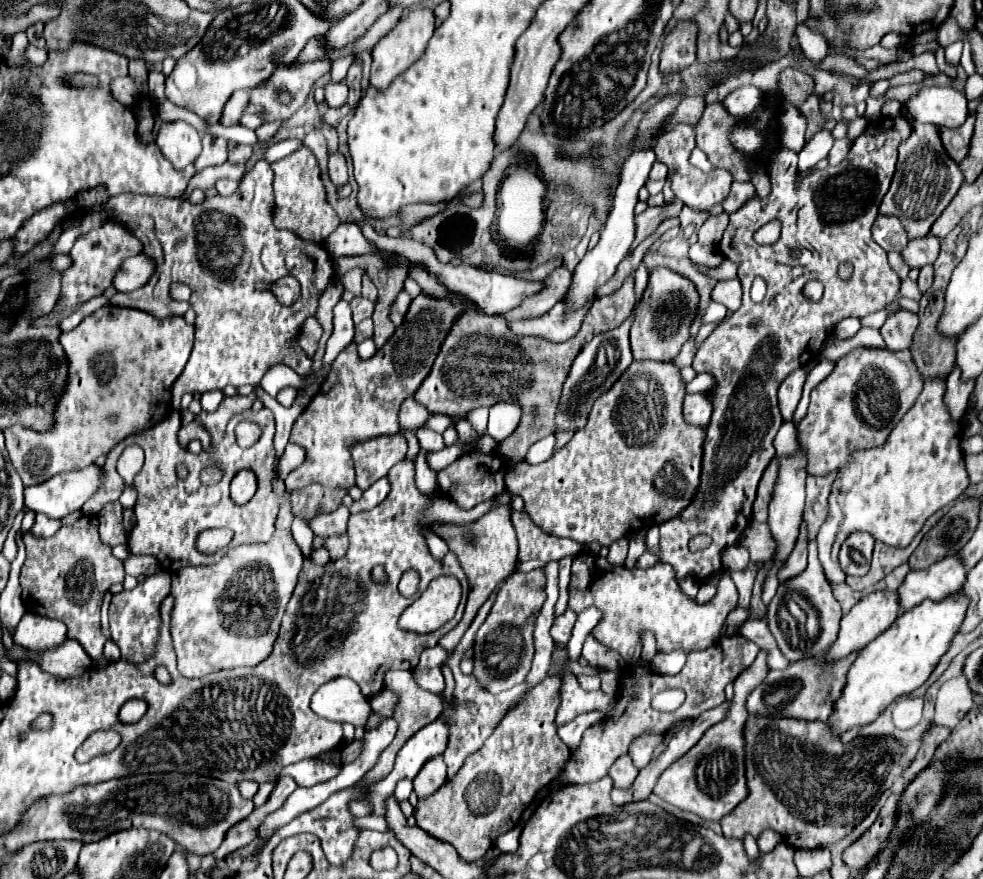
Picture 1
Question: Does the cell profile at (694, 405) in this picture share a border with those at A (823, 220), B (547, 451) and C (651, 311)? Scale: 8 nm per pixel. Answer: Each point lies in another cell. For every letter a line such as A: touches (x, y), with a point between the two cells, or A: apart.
A: touches (711, 409)
B: apart
C: apart

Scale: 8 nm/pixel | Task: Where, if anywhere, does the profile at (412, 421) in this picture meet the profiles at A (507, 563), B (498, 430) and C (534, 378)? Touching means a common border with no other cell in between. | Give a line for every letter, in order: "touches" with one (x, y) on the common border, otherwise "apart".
A: apart
B: apart
C: touches (422, 405)

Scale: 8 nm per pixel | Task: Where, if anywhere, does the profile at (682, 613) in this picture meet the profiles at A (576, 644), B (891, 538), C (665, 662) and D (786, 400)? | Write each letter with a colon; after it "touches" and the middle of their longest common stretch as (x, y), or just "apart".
A: touches (596, 611)
B: apart
C: touches (673, 651)
D: apart

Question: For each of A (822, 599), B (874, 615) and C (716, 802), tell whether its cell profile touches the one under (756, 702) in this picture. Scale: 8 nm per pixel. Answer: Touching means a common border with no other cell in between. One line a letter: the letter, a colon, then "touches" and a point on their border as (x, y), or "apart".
A: touches (806, 659)
B: touches (838, 660)
C: touches (752, 690)

